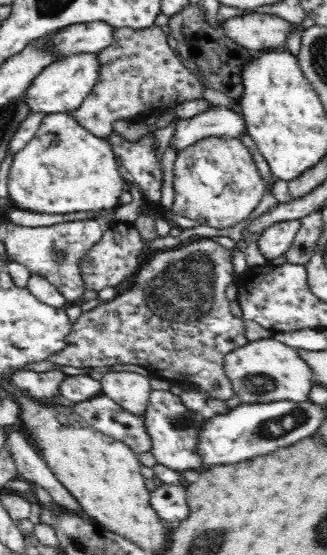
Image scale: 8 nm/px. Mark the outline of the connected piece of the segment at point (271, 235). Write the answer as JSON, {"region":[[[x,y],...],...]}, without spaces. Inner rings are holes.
{"region":[[[300,219],[288,220],[274,224],[262,232],[258,246],[268,262],[278,256],[284,256],[288,252],[300,226]]]}

